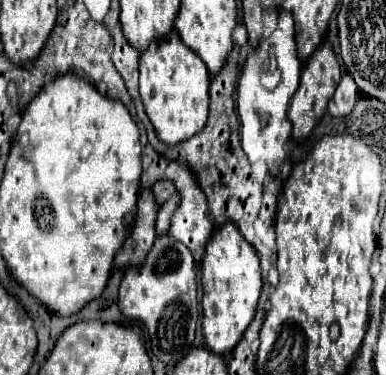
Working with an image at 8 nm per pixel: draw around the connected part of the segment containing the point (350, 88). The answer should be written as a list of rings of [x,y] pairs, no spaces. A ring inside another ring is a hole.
[[[342,75],[342,81],[334,93],[334,97],[328,103],[328,113],[334,117],[344,117],[352,111],[356,99],[360,97],[360,89],[356,87],[352,75]]]

